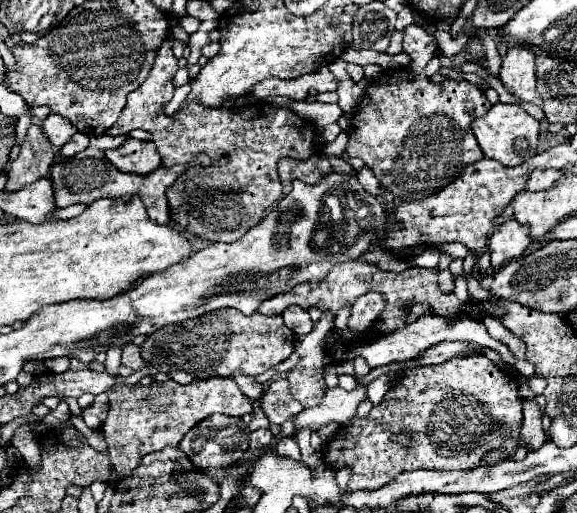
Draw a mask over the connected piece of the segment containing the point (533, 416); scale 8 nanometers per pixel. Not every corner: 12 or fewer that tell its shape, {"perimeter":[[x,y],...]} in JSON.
{"perimeter":[[534,400],[524,402],[522,438],[538,450],[548,442],[544,412]]}

